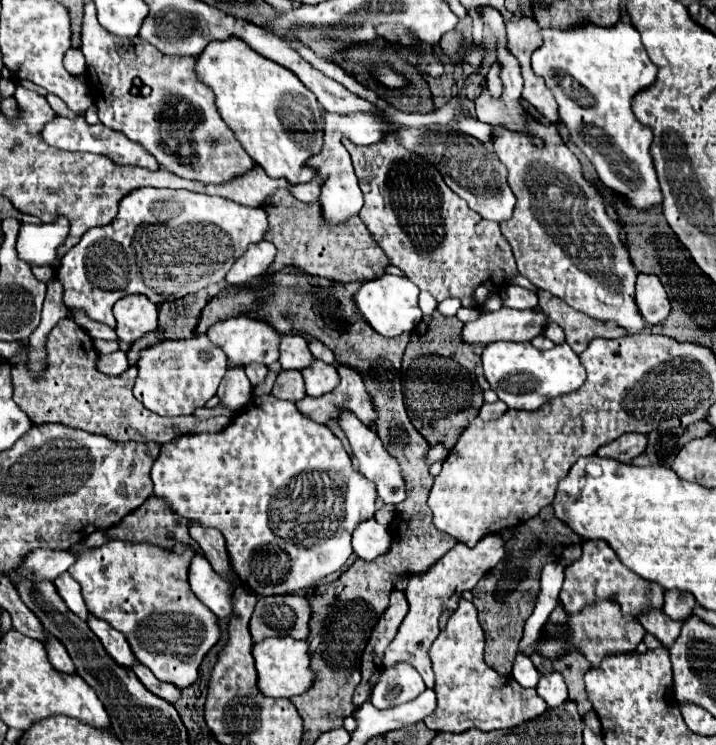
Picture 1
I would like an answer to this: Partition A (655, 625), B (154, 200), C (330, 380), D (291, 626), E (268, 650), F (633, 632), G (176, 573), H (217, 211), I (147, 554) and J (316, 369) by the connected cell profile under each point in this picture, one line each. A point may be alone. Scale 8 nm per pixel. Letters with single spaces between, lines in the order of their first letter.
A
B H
C J
D
E
F
G I

